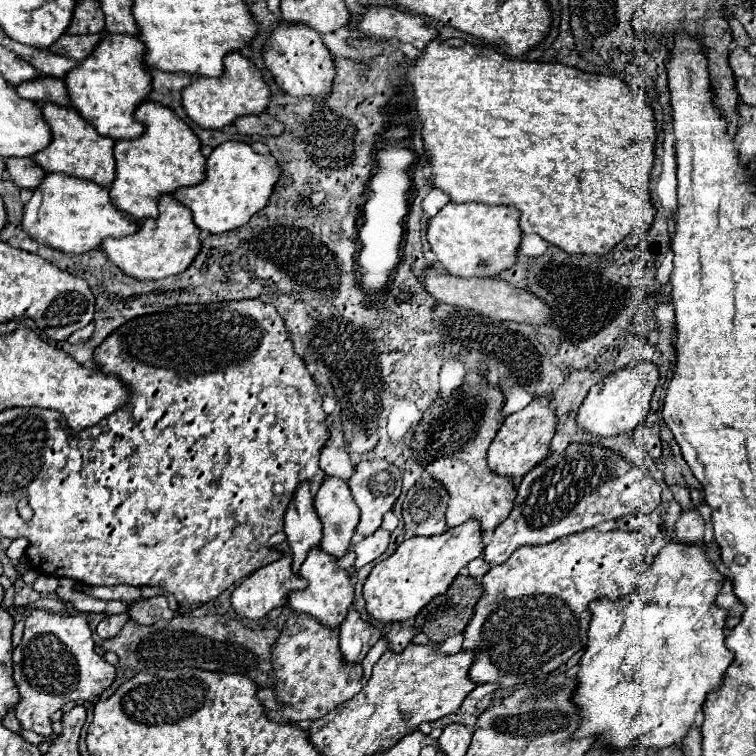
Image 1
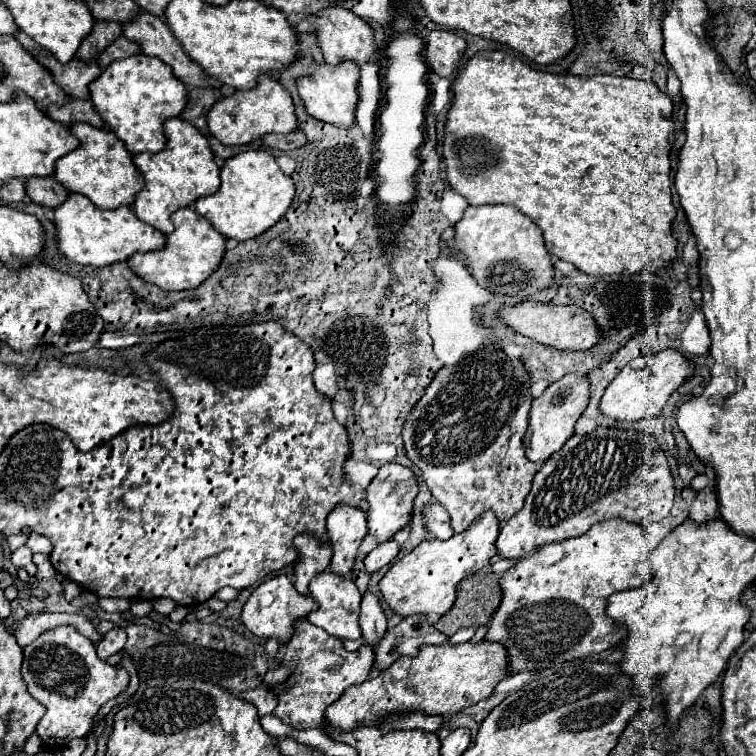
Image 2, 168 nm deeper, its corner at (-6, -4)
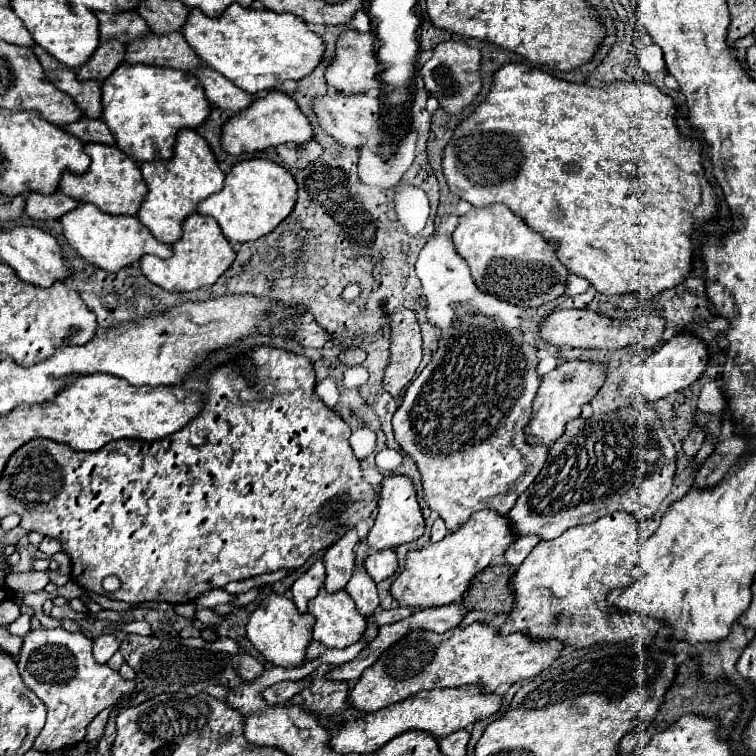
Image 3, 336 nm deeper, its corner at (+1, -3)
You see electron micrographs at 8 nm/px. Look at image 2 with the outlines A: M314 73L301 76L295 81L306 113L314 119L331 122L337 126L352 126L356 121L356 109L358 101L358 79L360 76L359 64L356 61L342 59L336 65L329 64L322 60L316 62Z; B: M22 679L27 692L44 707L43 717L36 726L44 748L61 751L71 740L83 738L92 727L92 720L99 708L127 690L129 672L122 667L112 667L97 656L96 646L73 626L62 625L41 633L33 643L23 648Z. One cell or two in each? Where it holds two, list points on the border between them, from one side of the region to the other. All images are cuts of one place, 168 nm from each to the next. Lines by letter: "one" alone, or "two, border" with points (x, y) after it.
A: one
B: one

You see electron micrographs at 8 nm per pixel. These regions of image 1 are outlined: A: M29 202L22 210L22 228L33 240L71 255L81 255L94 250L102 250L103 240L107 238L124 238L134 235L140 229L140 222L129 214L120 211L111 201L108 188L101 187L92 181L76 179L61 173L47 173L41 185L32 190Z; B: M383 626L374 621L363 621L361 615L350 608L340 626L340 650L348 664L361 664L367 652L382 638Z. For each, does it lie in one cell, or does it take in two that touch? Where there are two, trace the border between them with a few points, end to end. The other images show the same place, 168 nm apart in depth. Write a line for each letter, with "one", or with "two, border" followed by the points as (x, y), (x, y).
A: one
B: one

